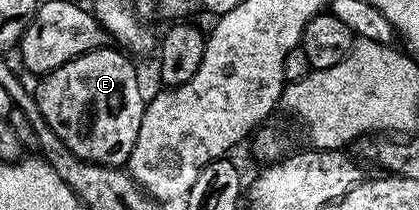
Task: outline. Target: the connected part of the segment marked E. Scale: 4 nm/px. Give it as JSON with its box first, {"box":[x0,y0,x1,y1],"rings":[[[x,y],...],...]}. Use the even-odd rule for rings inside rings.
{"box":[35,47,147,168],"rings":[[[112,47],[96,48],[59,66],[54,72],[44,73],[40,77],[41,85],[35,88],[39,110],[43,110],[43,118],[47,118],[51,130],[55,130],[55,134],[59,134],[59,138],[63,138],[63,142],[67,142],[79,158],[90,160],[93,164],[106,164],[109,168],[128,165],[135,138],[139,138],[139,126],[147,103],[146,97],[141,97],[141,84],[137,81],[132,62],[128,60],[130,57]]]}

